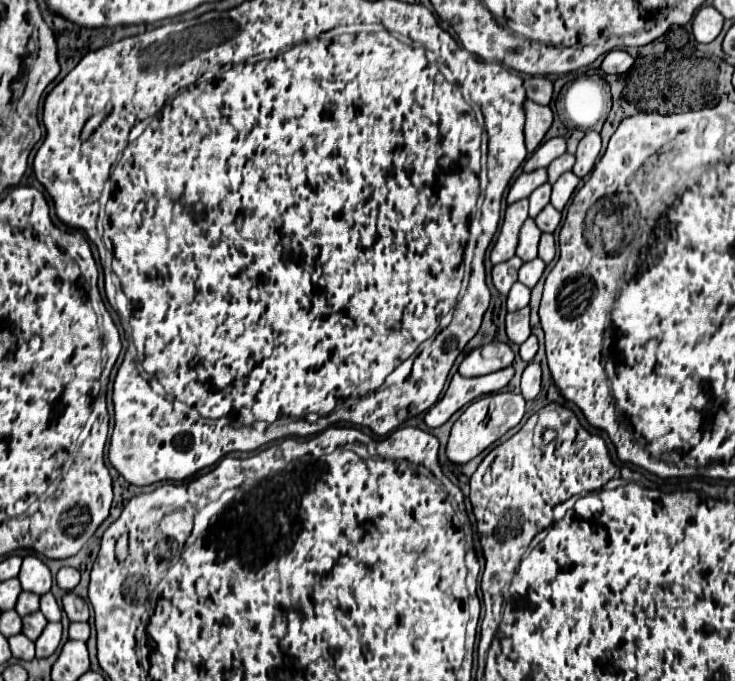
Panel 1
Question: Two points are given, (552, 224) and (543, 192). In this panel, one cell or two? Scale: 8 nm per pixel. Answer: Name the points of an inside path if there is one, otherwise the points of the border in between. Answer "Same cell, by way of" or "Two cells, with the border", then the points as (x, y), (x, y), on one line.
Two cells, with the border (534, 219), (550, 203)

